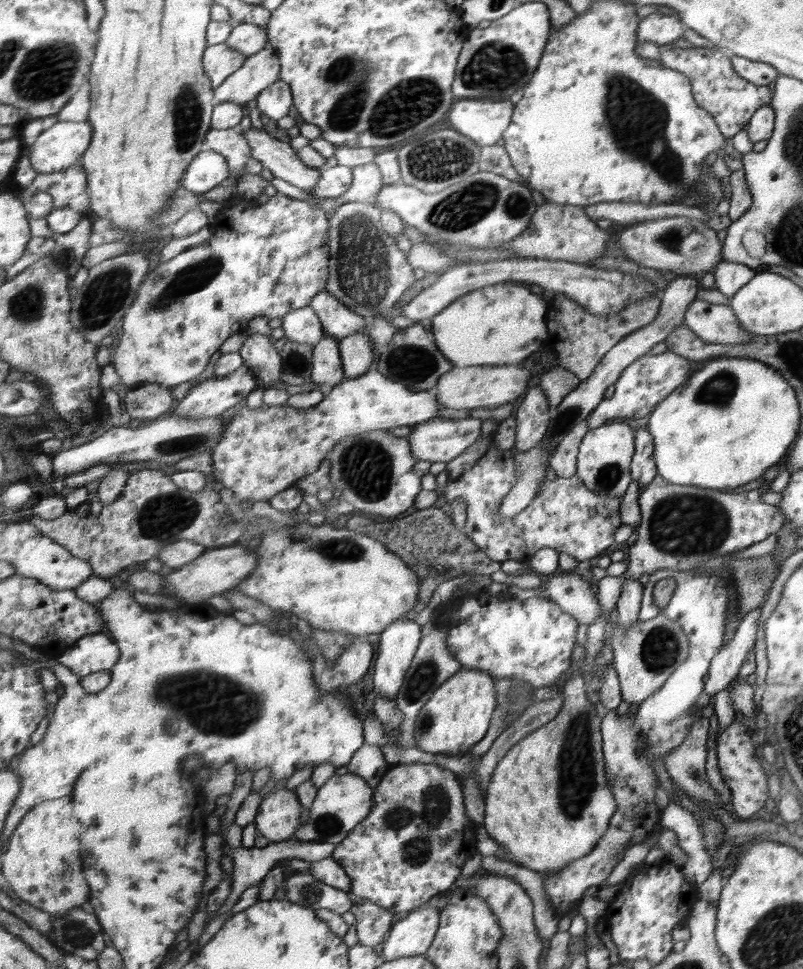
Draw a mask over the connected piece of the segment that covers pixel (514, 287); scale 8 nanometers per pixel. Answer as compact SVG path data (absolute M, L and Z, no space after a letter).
M500 282L492 286L476 290L474 294L466 294L466 298L458 298L450 310L444 310L442 314L437 314L432 318L431 328L437 338L438 350L450 362L456 366L506 366L506 364L516 364L524 358L528 358L538 346L544 342L544 338L549 336L546 330L546 302L544 297L538 298L536 293L532 294L524 285Z

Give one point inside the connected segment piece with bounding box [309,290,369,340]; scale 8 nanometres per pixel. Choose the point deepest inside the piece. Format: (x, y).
(338, 321)

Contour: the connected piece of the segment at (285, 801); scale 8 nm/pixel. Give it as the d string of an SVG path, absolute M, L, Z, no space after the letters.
M283 787L263 797L254 824L270 842L286 841L301 824L300 812L302 806L296 790Z

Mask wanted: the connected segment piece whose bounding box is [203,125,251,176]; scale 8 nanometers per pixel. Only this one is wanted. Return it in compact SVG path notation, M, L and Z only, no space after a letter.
M240 125L228 129L210 130L206 134L203 150L223 154L229 164L230 175L239 176L248 160L251 149Z

